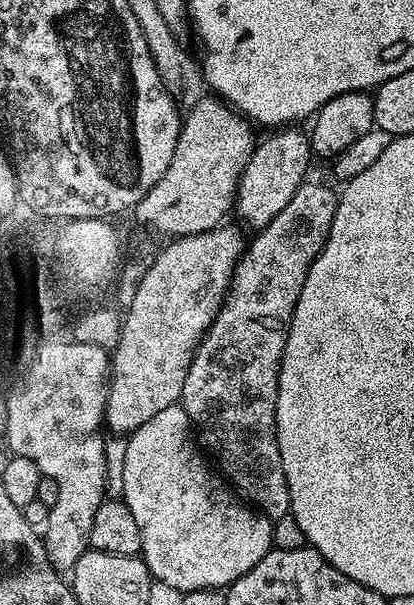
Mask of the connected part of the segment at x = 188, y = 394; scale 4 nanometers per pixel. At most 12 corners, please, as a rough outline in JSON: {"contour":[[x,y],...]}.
{"contour":[[305,180],[247,242],[180,396],[223,476],[292,507],[280,364],[337,190]]}

